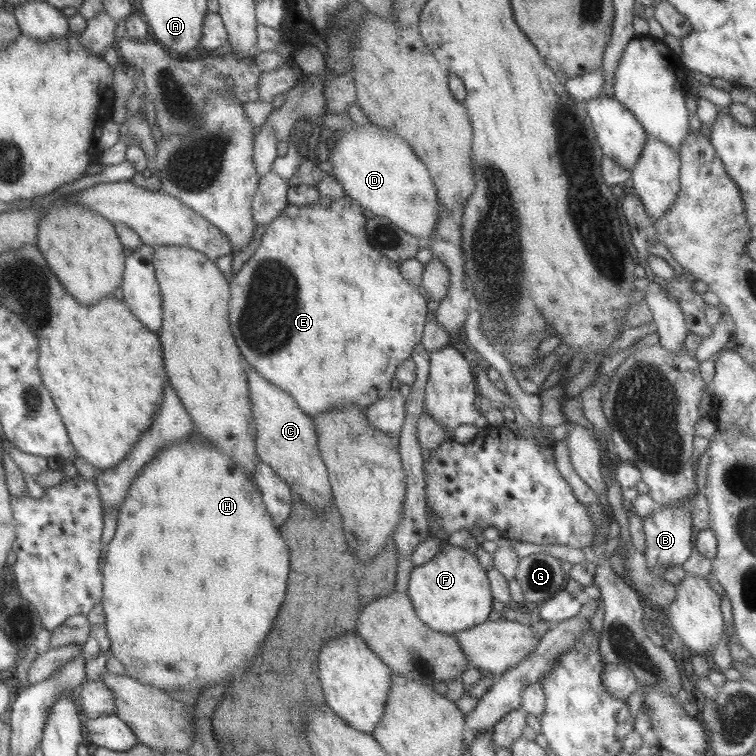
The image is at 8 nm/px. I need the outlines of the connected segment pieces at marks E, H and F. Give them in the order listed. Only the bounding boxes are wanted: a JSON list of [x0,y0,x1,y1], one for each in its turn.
[[227,195,427,416],[99,436,289,691],[406,543,492,635]]

